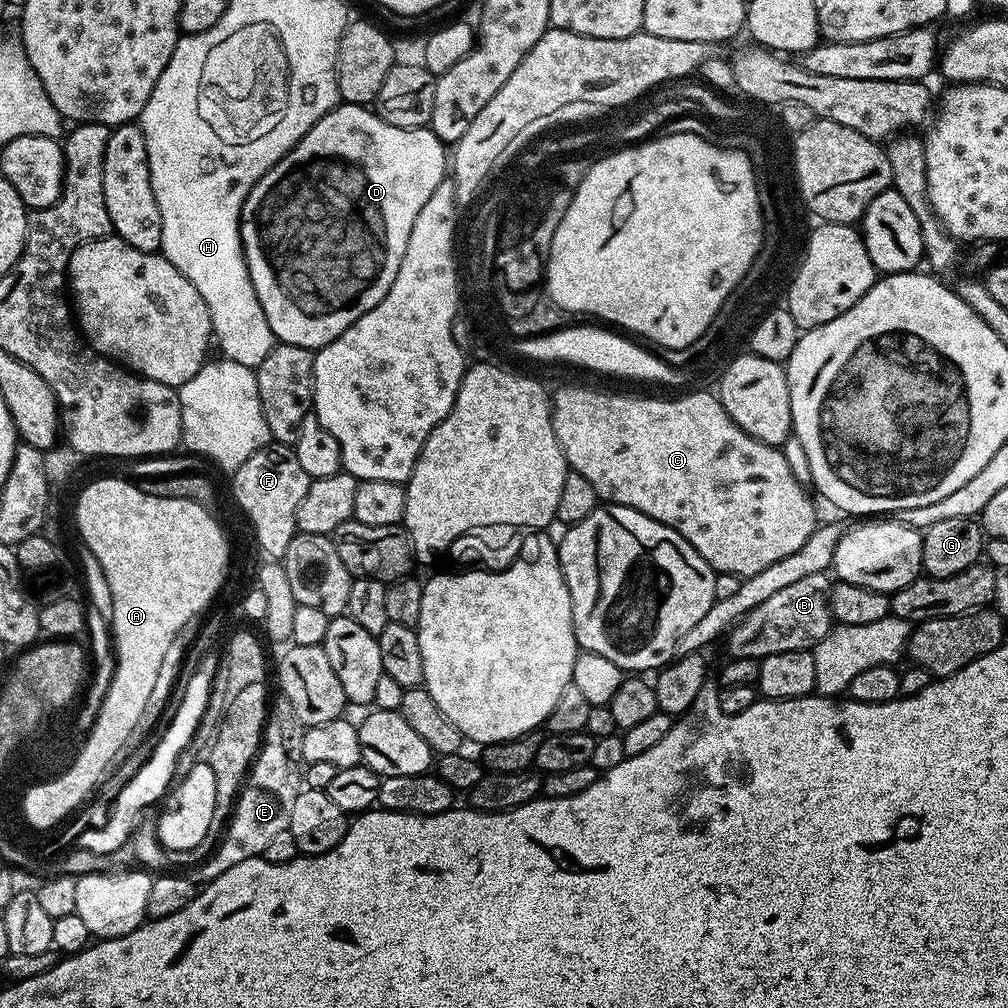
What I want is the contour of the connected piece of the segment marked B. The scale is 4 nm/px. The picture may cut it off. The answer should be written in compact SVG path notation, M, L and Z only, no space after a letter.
M828 572L807 575L783 587L778 594L771 595L757 608L750 609L739 621L746 628L746 658L761 661L770 654L786 654L790 650L803 652L815 648L834 627L829 606L832 586L833 581Z

